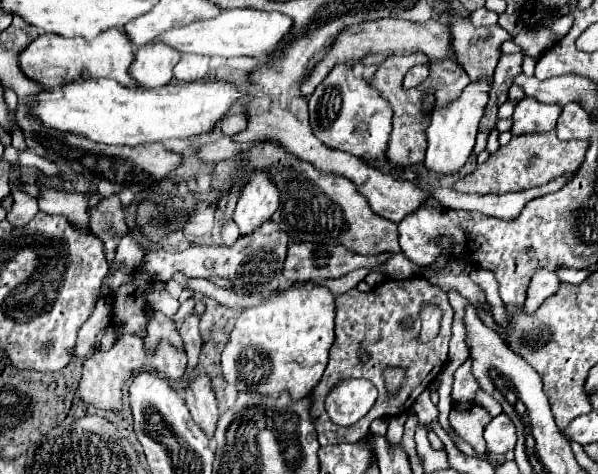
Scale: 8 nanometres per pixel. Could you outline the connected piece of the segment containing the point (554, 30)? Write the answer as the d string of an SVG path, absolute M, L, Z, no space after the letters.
M561 16L559 20L555 20L555 22L549 26L549 32L555 36L555 40L561 40L561 38L569 32L571 24L573 24L573 18L571 18L571 16Z

